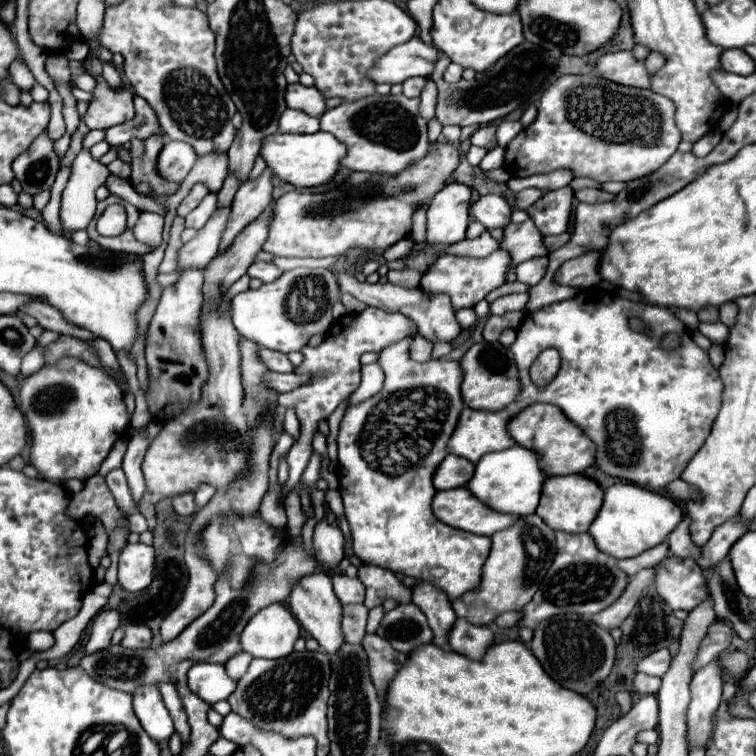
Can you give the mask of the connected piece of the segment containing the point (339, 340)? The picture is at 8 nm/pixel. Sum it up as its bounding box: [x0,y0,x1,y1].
[278,307,416,503]

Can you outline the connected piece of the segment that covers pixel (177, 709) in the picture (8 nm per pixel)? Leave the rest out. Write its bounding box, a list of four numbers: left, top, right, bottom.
[158,683,190,743]

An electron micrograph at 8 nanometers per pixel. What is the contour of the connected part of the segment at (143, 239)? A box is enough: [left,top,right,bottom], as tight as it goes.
[134,213,164,249]

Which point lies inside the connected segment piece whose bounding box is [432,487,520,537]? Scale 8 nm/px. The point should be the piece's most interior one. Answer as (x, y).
(458, 507)

